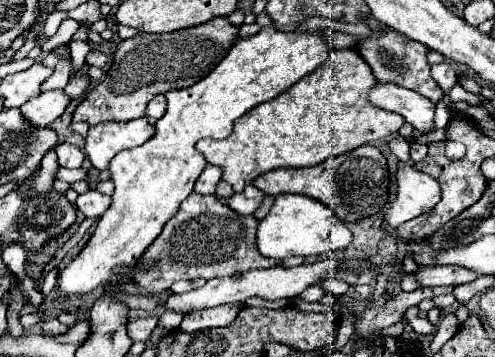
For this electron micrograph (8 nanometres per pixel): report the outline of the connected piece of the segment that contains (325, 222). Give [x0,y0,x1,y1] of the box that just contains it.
[258,195,354,259]

